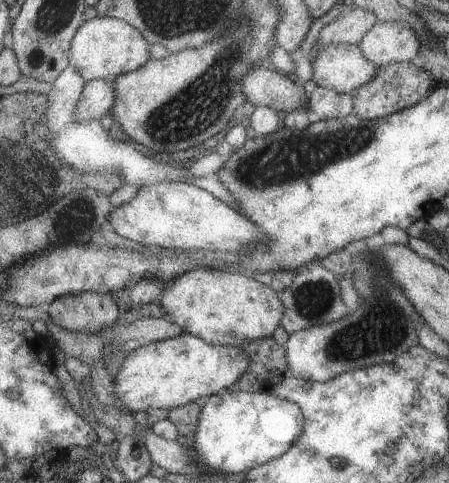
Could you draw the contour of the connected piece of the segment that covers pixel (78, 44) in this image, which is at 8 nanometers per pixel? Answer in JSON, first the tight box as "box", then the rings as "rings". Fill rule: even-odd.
{"box":[68,16,151,82],"rings":[[[95,16],[83,22],[70,41],[68,63],[76,67],[85,82],[94,79],[111,79],[135,71],[149,58],[151,44],[127,22],[117,18]]]}

